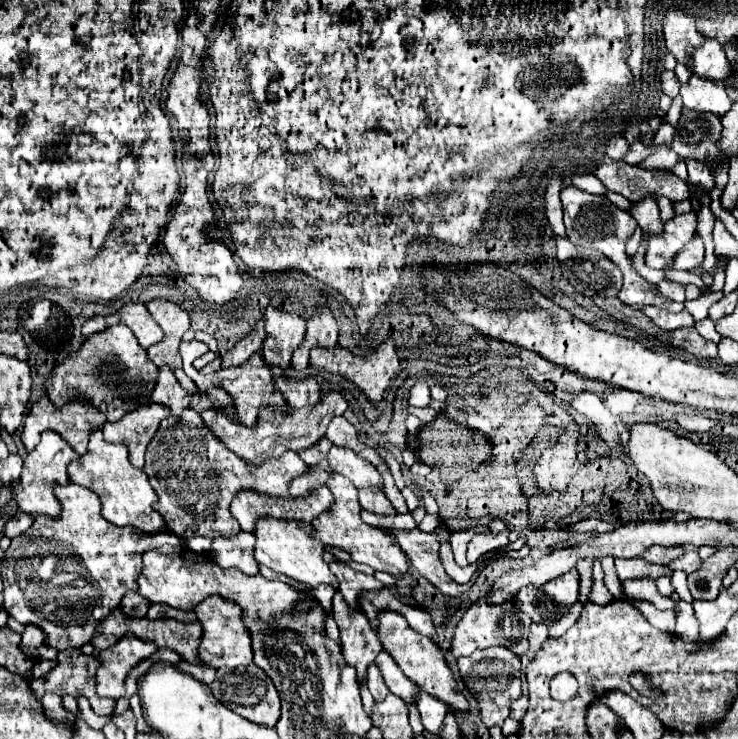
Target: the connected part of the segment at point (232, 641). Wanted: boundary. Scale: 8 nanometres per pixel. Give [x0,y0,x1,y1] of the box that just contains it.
[195,595,253,669]

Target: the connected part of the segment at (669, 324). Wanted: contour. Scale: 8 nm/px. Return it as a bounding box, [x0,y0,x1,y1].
[643,307,695,331]

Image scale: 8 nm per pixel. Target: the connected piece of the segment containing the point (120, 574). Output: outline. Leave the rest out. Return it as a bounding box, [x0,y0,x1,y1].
[1,485,163,651]

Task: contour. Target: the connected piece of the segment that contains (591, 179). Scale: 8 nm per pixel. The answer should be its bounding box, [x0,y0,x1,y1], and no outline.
[565,175,607,195]

